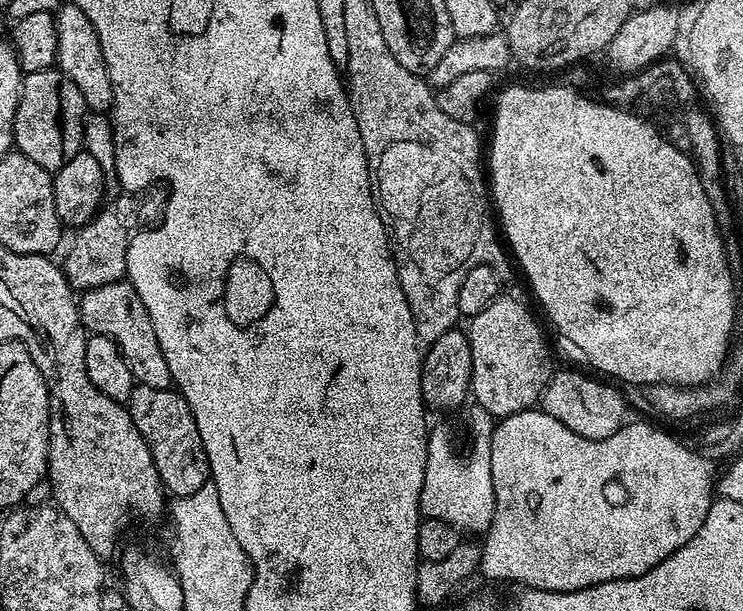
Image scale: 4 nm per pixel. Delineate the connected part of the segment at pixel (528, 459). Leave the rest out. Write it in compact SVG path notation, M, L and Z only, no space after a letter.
M539 407L527 408L518 414L503 417L495 425L493 440L490 442L490 471L493 478L494 510L492 524L483 533L484 544L479 545L480 566L479 575L488 580L517 580L520 586L531 590L537 588L543 592L573 592L586 590L595 584L610 582L611 580L629 580L635 576L646 574L654 570L670 554L674 554L702 527L706 522L706 514L710 510L714 499L714 481L718 476L718 468L713 461L699 451L691 452L684 444L679 444L668 432L655 428L652 424L625 423L610 438L591 440L582 438L570 430L570 426L562 426L558 418L550 418Z

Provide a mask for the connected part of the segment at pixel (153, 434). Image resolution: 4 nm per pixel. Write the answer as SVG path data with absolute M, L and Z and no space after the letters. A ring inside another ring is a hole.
M136 384L127 403L136 418L136 425L146 446L150 446L154 466L165 489L173 497L194 494L194 490L202 490L202 486L210 480L208 455L202 446L202 438L198 434L198 426L194 422L194 414L186 398L172 388Z

